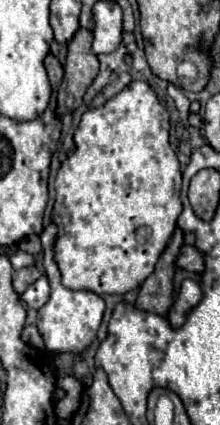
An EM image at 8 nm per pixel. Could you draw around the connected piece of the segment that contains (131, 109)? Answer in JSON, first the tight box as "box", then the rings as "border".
{"box":[52,81,182,295],"border":[[[132,81],[100,109],[88,109],[74,133],[76,149],[60,165],[56,175],[56,201],[52,221],[58,227],[54,261],[68,289],[86,289],[98,295],[124,295],[138,289],[154,271],[160,253],[166,249],[176,219],[182,213],[180,161],[170,145],[170,117],[152,87]]]}

